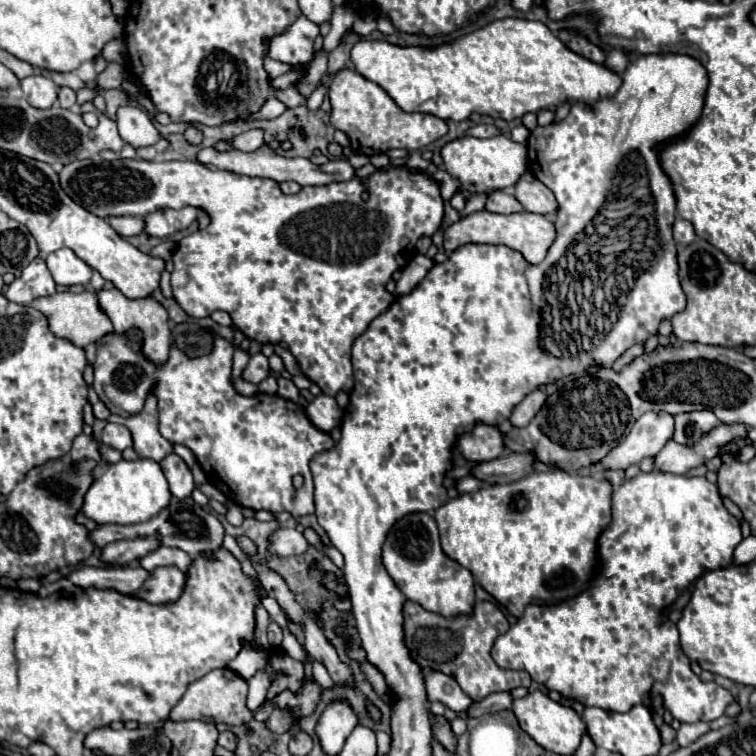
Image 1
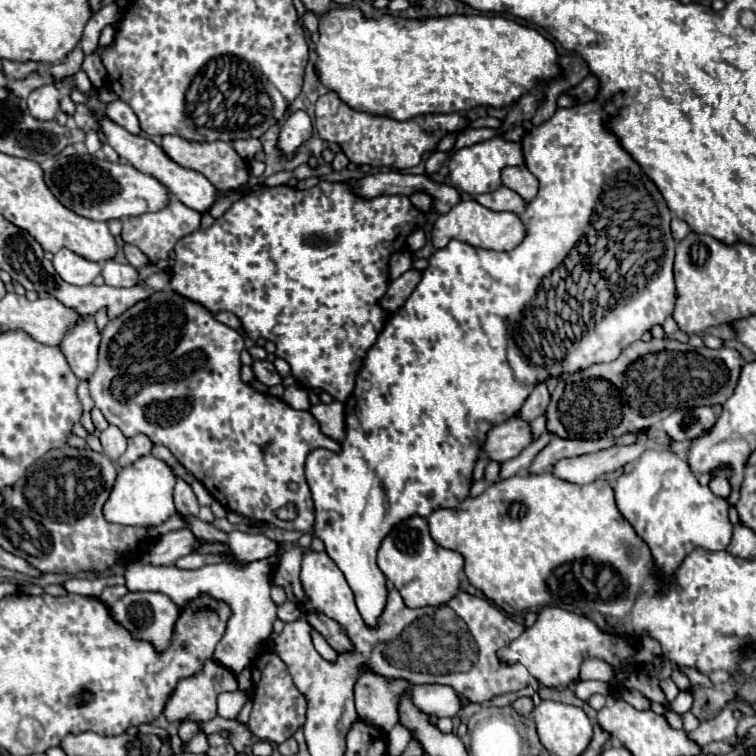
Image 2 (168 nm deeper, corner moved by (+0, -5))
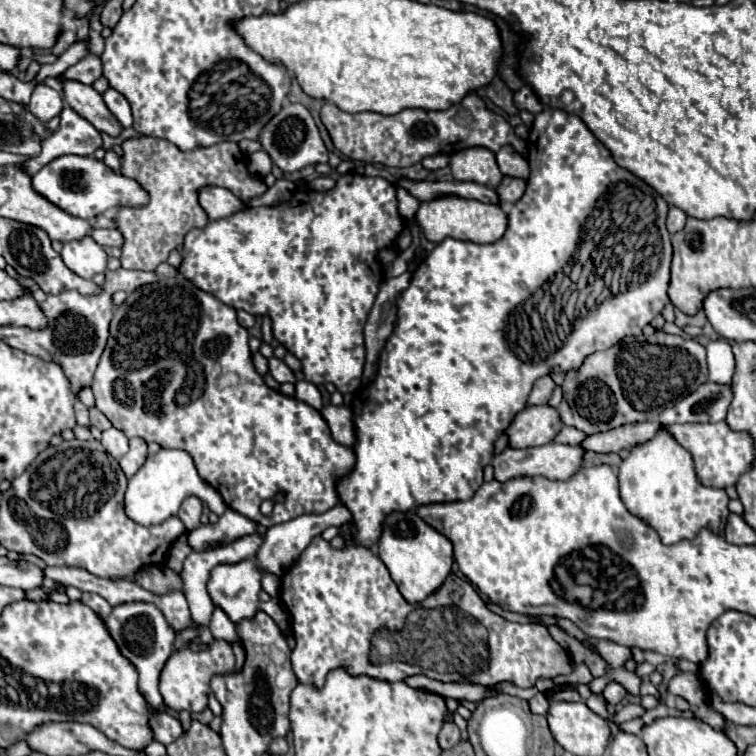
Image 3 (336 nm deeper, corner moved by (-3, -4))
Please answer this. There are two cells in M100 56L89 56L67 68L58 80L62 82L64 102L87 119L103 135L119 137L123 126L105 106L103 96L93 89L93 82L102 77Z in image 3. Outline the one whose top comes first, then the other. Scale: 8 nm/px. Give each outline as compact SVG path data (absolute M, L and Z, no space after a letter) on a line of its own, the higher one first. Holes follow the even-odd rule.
M89 54L89 56L78 61L76 65L67 68L58 80L63 81L79 81L83 85L92 86L95 80L102 77L102 63L100 56Z
M63 81L64 102L81 117L87 119L103 135L119 137L123 126L114 118L105 106L103 96L93 86L83 85L79 81Z

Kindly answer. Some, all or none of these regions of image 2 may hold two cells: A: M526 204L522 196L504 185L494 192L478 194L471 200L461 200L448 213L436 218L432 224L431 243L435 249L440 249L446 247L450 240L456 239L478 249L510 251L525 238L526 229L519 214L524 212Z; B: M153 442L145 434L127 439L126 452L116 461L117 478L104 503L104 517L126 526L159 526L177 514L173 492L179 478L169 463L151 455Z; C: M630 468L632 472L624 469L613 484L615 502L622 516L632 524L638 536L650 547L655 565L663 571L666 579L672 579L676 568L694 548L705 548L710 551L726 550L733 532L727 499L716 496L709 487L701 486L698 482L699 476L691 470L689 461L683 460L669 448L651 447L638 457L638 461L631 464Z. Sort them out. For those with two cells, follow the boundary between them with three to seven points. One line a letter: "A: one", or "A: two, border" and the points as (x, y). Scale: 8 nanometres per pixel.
A: two, border (474, 197), (485, 207), (497, 211), (512, 211), (518, 215)
B: two, border (150, 455), (142, 455), (132, 463), (118, 469)
C: one

